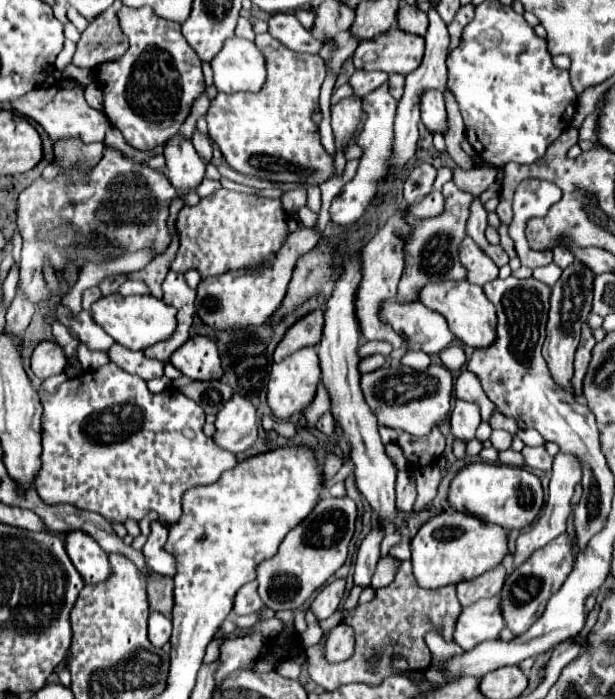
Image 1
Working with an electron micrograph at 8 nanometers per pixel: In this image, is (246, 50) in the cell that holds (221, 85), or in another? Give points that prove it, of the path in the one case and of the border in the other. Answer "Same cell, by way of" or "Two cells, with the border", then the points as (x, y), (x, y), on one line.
Same cell, by way of (252, 66)

